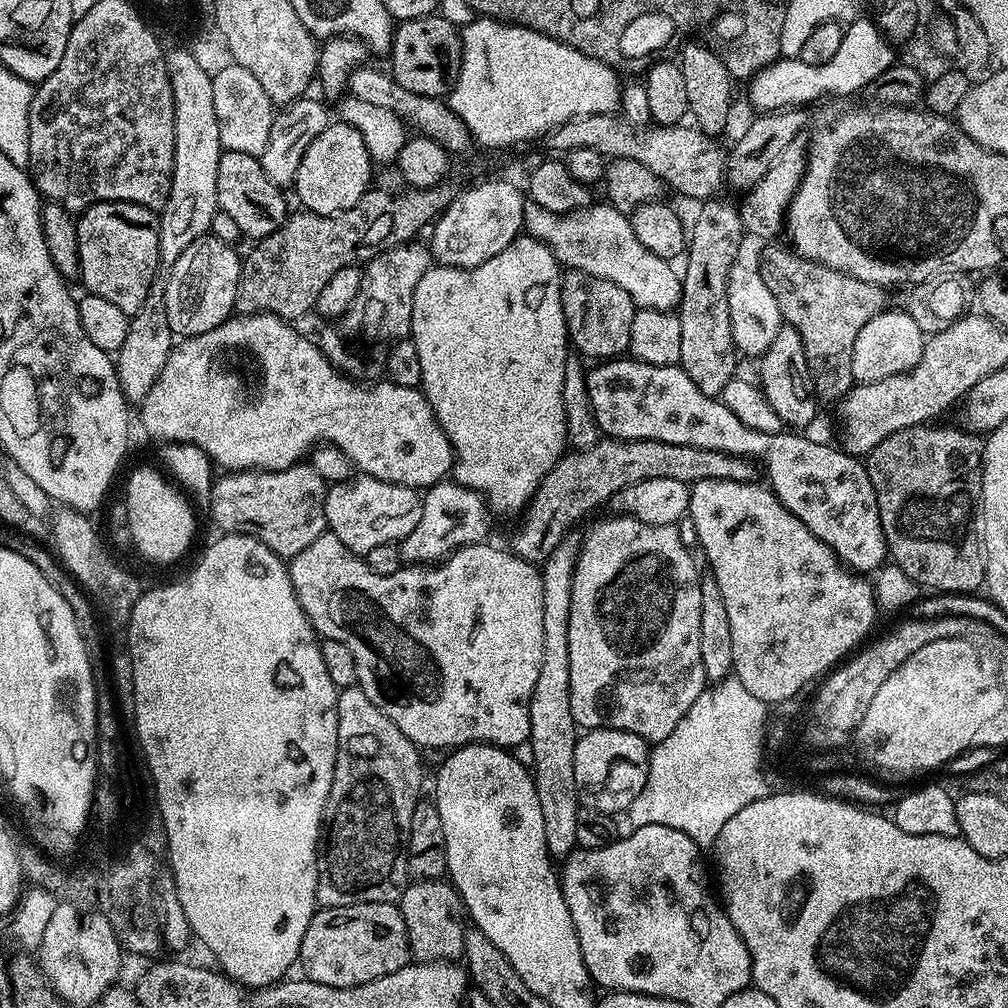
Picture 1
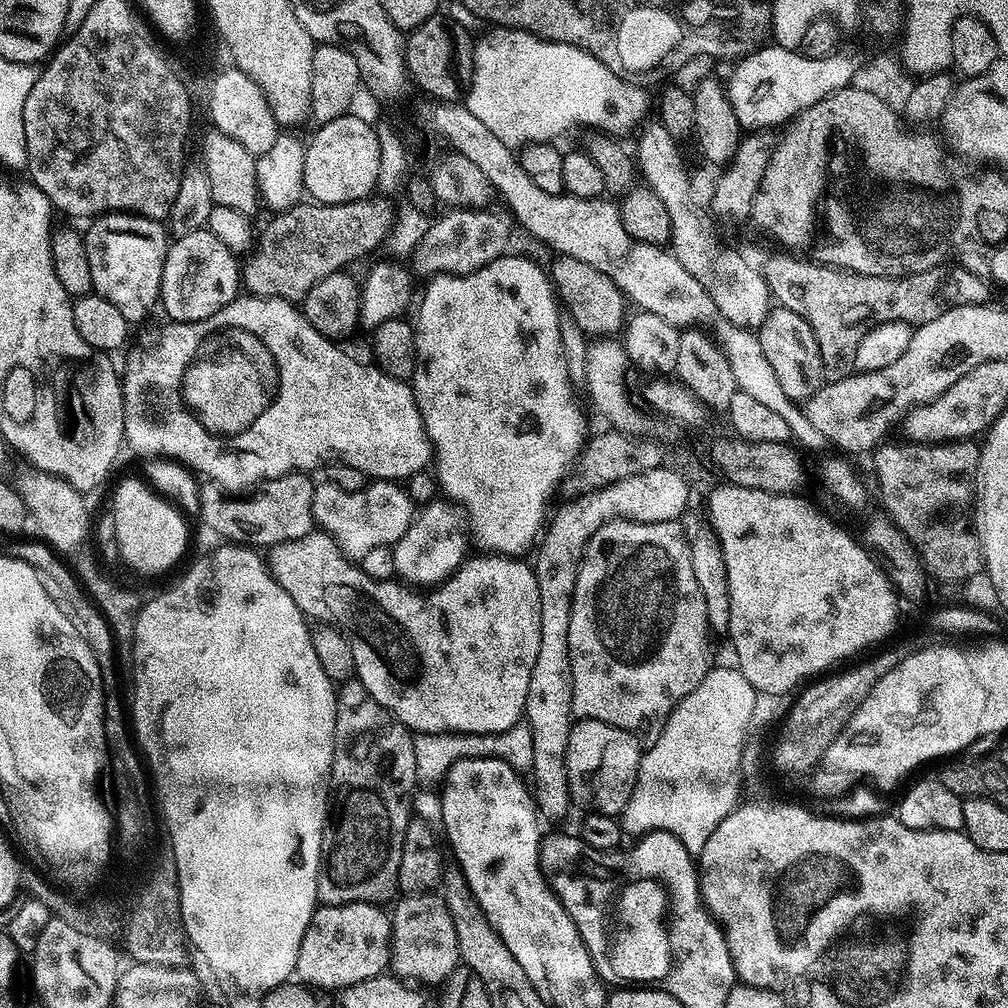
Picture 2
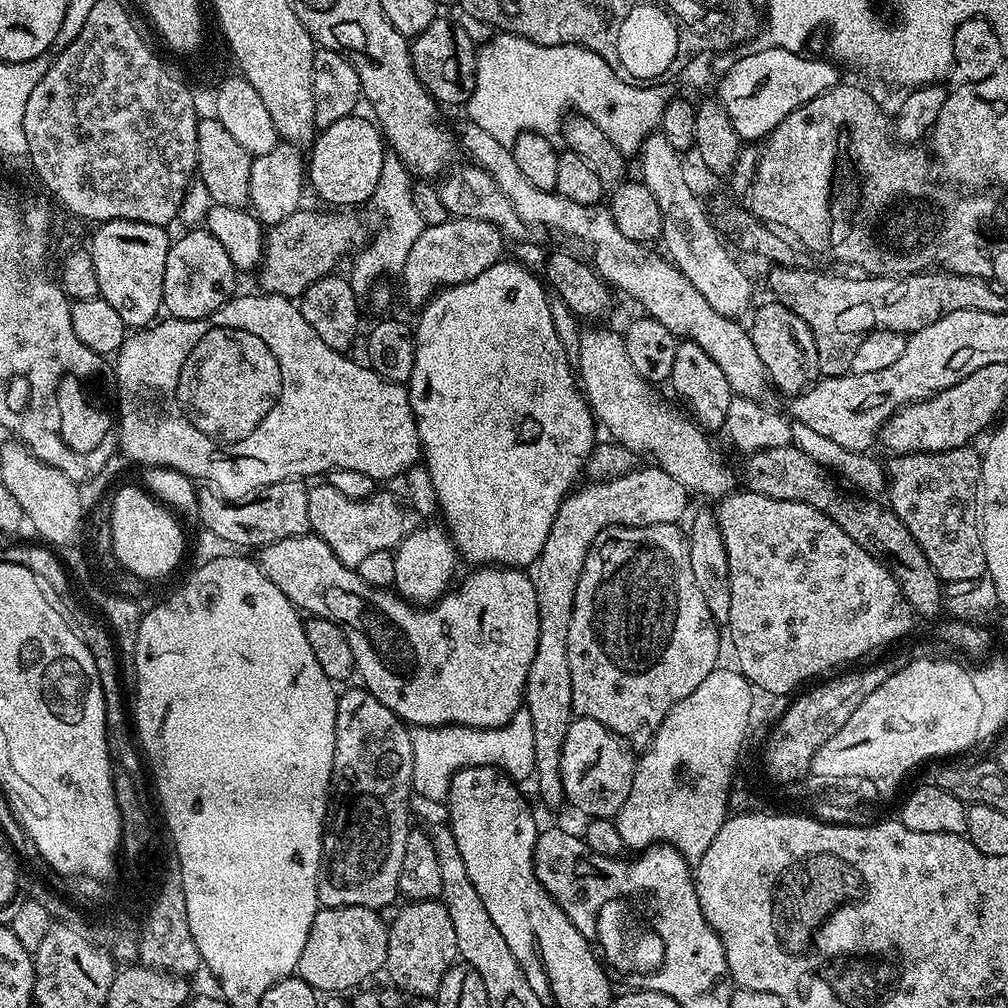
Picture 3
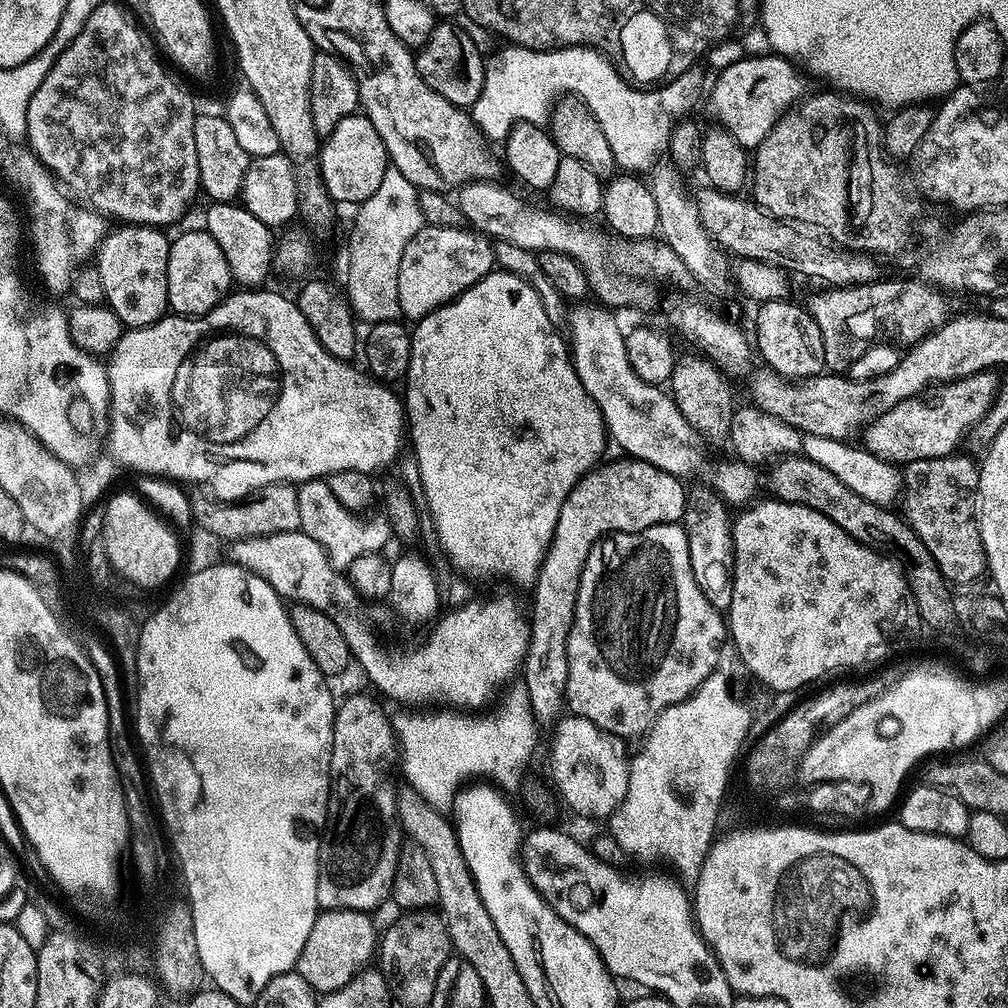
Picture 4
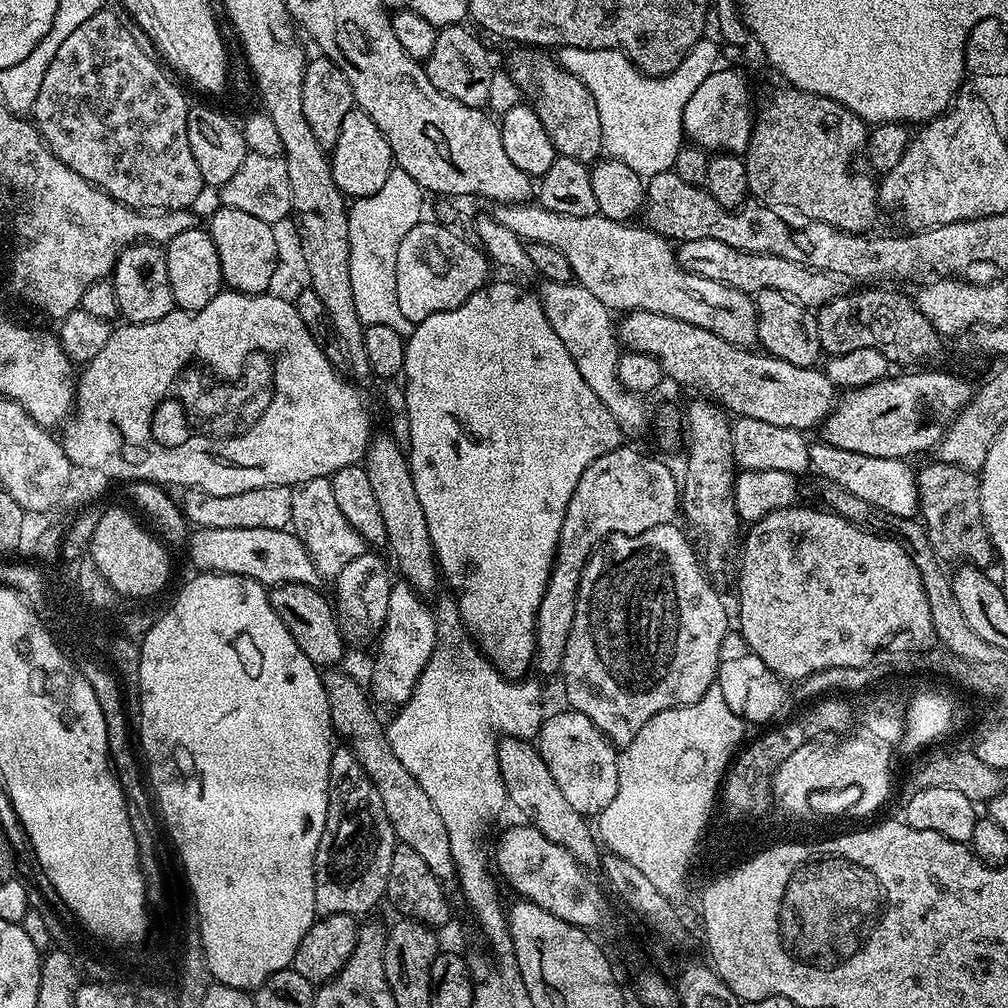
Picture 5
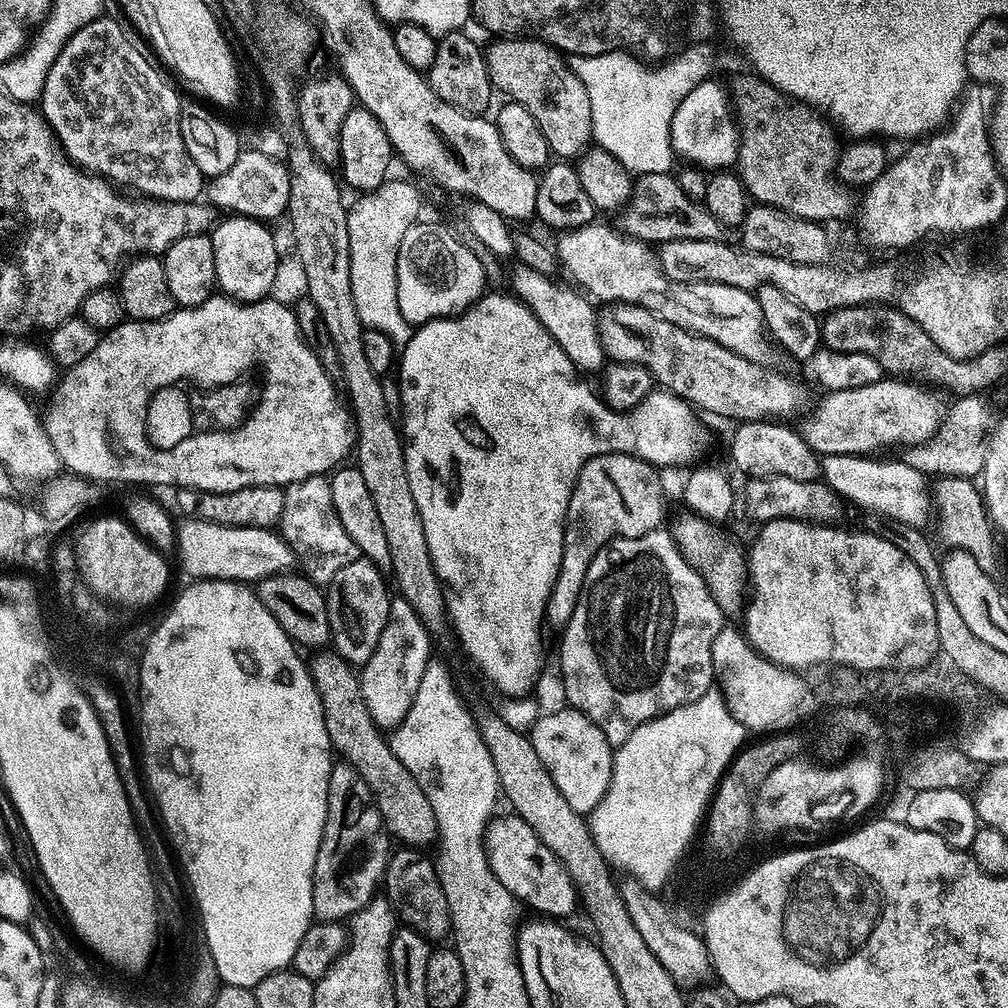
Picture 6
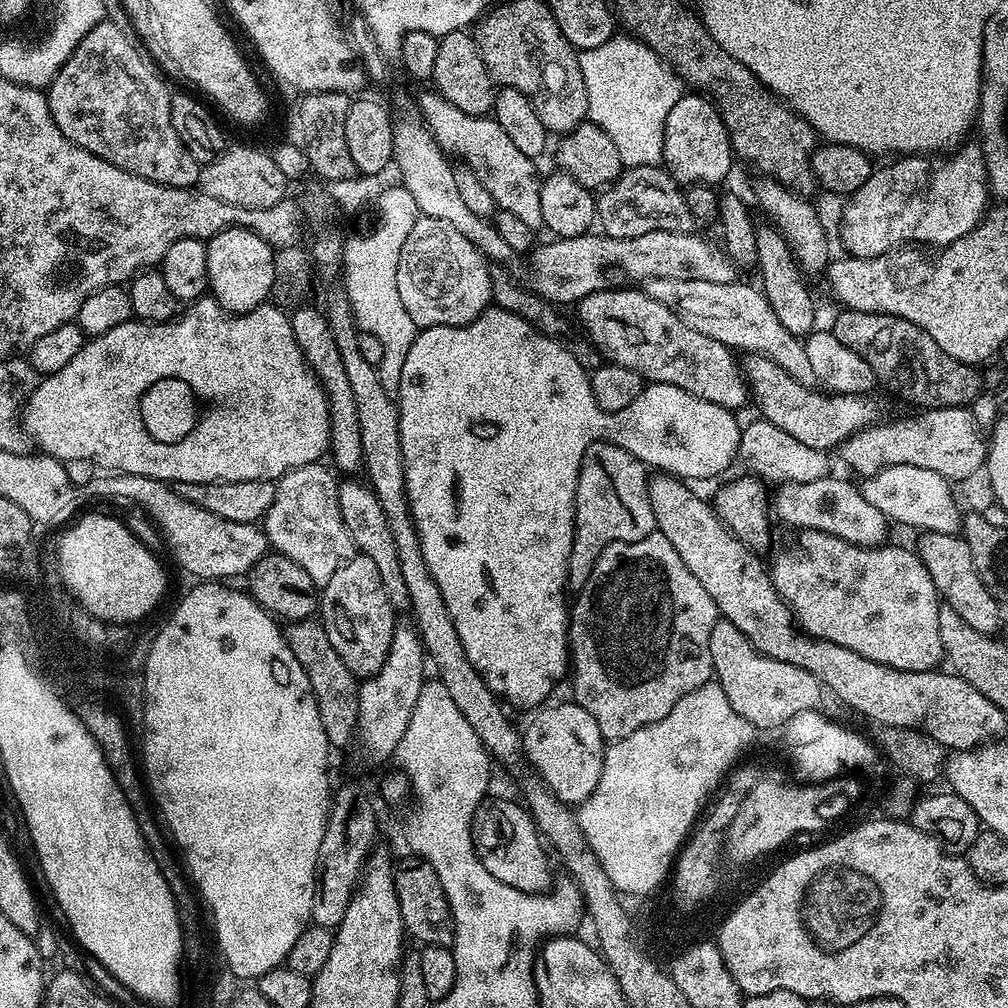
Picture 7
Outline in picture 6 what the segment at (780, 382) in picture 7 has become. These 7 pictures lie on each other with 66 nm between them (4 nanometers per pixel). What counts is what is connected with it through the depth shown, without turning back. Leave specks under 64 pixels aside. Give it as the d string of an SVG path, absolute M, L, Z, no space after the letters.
M885 378L858 390L824 392L812 413L798 424L800 437L821 457L834 454L866 456L890 444L924 444L942 419L942 404L935 391L915 382Z

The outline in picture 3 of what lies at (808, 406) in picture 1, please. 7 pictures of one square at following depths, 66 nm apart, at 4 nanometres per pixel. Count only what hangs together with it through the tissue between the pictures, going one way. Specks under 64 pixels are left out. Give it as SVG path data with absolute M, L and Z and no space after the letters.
M782 303L764 304L750 323L750 335L762 366L766 366L768 379L787 394L799 394L820 376L818 350L808 321L802 319L792 308Z

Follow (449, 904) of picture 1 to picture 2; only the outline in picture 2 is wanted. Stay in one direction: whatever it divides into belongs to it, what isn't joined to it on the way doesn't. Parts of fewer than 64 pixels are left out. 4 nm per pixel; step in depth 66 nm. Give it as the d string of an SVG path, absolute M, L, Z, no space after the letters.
M435 891L414 892L401 895L395 904L396 909L391 909L390 912L392 922L391 971L405 982L443 985L462 964L458 934L454 930L454 918L450 914L443 895Z

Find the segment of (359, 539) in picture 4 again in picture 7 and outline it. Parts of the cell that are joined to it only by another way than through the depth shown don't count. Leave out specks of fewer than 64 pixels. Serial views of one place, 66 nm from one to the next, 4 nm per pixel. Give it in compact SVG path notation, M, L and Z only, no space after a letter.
M317 462L314 464L307 464L301 468L295 468L290 470L285 476L281 476L279 480L275 481L276 493L274 494L274 502L270 502L270 510L264 516L262 521L262 527L264 529L264 535L268 538L268 543L279 555L290 558L294 562L298 562L298 566L302 566L302 570L306 570L306 574L310 574L313 584L317 586L323 586L330 582L330 578L334 578L336 571L345 564L349 563L354 556L354 545L350 534L346 530L346 526L342 522L342 514L338 510L338 480L337 477L332 477L326 469L323 468L323 463Z

